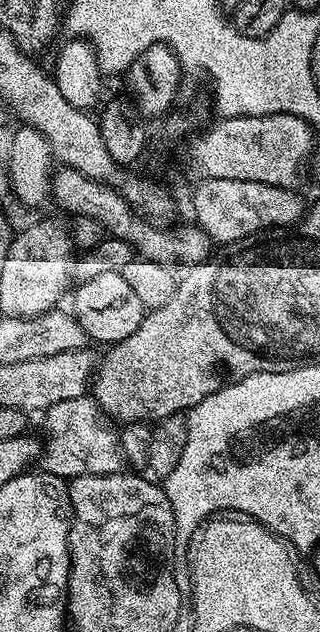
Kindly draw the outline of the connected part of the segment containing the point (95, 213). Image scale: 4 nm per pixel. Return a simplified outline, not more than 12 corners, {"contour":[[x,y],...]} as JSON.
{"contour":[[76,169],[50,177],[52,203],[91,219],[141,258],[191,267],[213,242],[196,225],[157,229]]}

